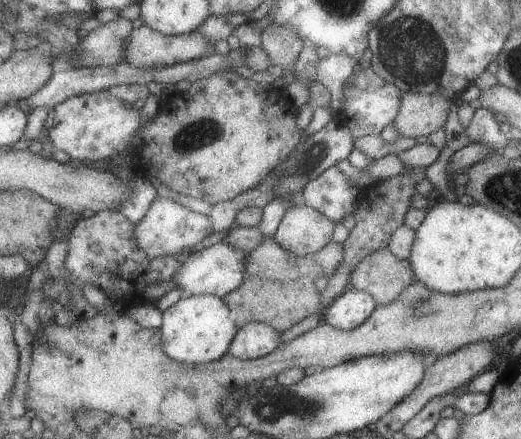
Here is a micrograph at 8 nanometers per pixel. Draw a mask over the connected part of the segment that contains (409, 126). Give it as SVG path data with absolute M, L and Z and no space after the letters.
M403 93L402 107L393 123L402 136L417 138L442 129L451 101L440 94Z

